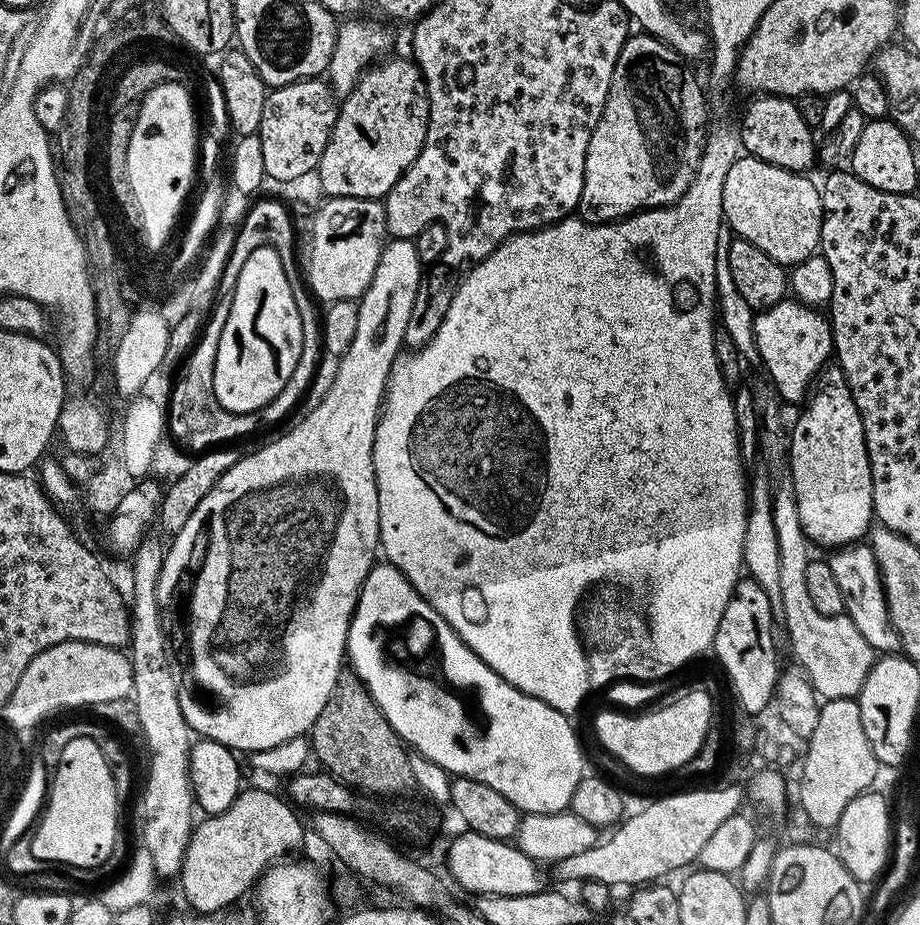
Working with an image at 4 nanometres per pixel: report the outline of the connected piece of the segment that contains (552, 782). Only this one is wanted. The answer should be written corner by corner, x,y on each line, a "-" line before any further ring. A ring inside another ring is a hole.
373,563
372,568
368,571
364,585
360,588
360,598
356,601
356,608
352,612
352,620
348,623
346,656
351,667
367,686
378,710
382,710
382,714
386,714
386,722
390,722
390,726
413,753
430,758
430,762
438,762
438,766
442,766
442,770
446,770
453,777
464,776
467,780
477,780
479,784
485,784
498,790
498,794
505,796
515,808
520,809
524,814
563,812
571,805
574,790
581,778
586,775
584,752
580,749
580,740
576,737
571,722
568,721
571,719
565,713
546,706
546,702
528,696
522,690
510,686
510,682
506,682
494,670
490,670
490,666
486,666
486,662
482,662
482,658
478,658
478,654
474,654
474,650
470,650
470,646
466,646
466,642
462,642
462,638
458,638
455,630
428,605
426,598
422,598
422,594
418,594
418,590
414,590
414,586
410,586
408,579
390,563

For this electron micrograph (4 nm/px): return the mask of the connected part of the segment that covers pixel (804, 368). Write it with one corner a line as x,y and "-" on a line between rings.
786,298
772,308
755,313
753,330
760,355
759,363
768,371
768,376
776,387
775,395
785,405
799,405
809,395
814,381
833,355
832,326
829,317
820,312
823,311
801,304
795,298

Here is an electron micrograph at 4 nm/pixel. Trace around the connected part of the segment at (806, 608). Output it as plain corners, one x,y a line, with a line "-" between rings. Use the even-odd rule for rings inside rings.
791,479
776,480
772,489
774,532
778,536
779,573
781,574
783,609
786,610
786,627
789,628
790,640
793,642
791,655
795,663
804,670
809,682
815,688
817,697
824,700
846,700
859,697
862,686
870,674
874,663
874,649
868,645
866,638
858,634
858,626
846,614
823,616
814,610
810,602
810,590
806,590
806,566
810,559
810,541
802,530
798,518
798,502
792,489

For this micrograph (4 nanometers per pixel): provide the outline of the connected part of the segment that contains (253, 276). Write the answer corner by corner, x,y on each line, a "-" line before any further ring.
270,247
259,248
246,258
242,274
234,286
234,296
227,301
228,316
223,317
224,329
218,338
218,350
212,361
214,374
214,394
221,408
227,412
257,412
266,407
278,393
283,392
298,358
302,354
302,318
282,266
282,258

